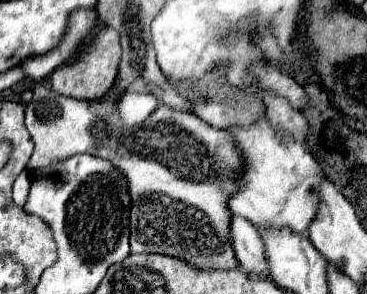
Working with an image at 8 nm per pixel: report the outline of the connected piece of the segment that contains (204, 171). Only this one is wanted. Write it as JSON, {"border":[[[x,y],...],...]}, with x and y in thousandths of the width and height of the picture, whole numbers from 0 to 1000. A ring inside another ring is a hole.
{"border":[[[322,255],[305,303],[256,344],[223,344],[147,316],[136,296],[98,289],[93,330],[71,357],[71,439],[93,480],[93,527],[82,534],[76,582],[114,582],[158,548],[196,534],[202,520],[240,520],[300,548],[327,575],[343,609],[360,711],[354,711],[354,840],[360,861],[441,861],[501,881],[545,915],[632,915],[649,908],[638,854],[627,854],[627,738],[616,670],[638,650],[638,616],[659,575],[649,514],[616,473],[605,439],[583,439],[545,412],[523,384],[480,378],[463,364],[431,364],[381,432],[332,439],[322,425],[316,344],[322,303],[343,296],[349,262]]]}

